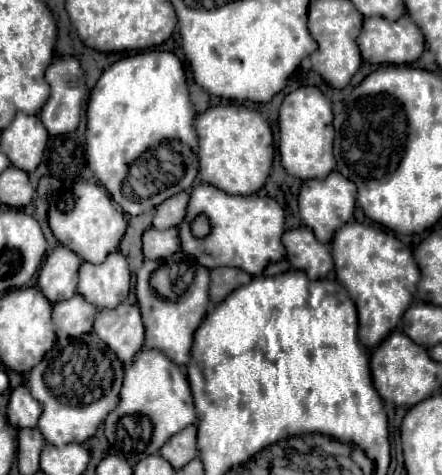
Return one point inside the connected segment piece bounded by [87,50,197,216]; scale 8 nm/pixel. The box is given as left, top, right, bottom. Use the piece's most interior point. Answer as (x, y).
(144, 95)

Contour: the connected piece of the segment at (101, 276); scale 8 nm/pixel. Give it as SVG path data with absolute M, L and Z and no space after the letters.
M121 252L109 254L101 266L83 262L79 268L77 292L93 306L109 308L121 304L131 288L131 272L127 258Z

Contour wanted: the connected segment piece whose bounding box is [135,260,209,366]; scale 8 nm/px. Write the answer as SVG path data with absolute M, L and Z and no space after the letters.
M145 260L143 266L137 270L137 302L141 308L141 316L145 322L145 346L147 348L157 348L161 350L169 360L177 362L179 366L189 362L189 350L191 350L191 342L193 342L193 332L197 330L197 326L201 324L207 306L209 306L209 296L207 296L207 288L209 288L209 270L205 266L197 266L195 268L195 278L191 288L177 300L177 302L165 302L163 298L159 298L151 286L151 276L157 270L157 262Z

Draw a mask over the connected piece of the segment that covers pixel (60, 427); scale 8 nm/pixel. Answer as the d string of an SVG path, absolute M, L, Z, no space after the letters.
M93 332L55 344L53 350L49 350L49 354L45 354L45 358L29 372L31 394L43 406L37 424L43 438L53 446L65 446L71 442L83 444L89 440L107 414L117 406L121 382L123 366L119 358L109 348L101 348L101 342Z

